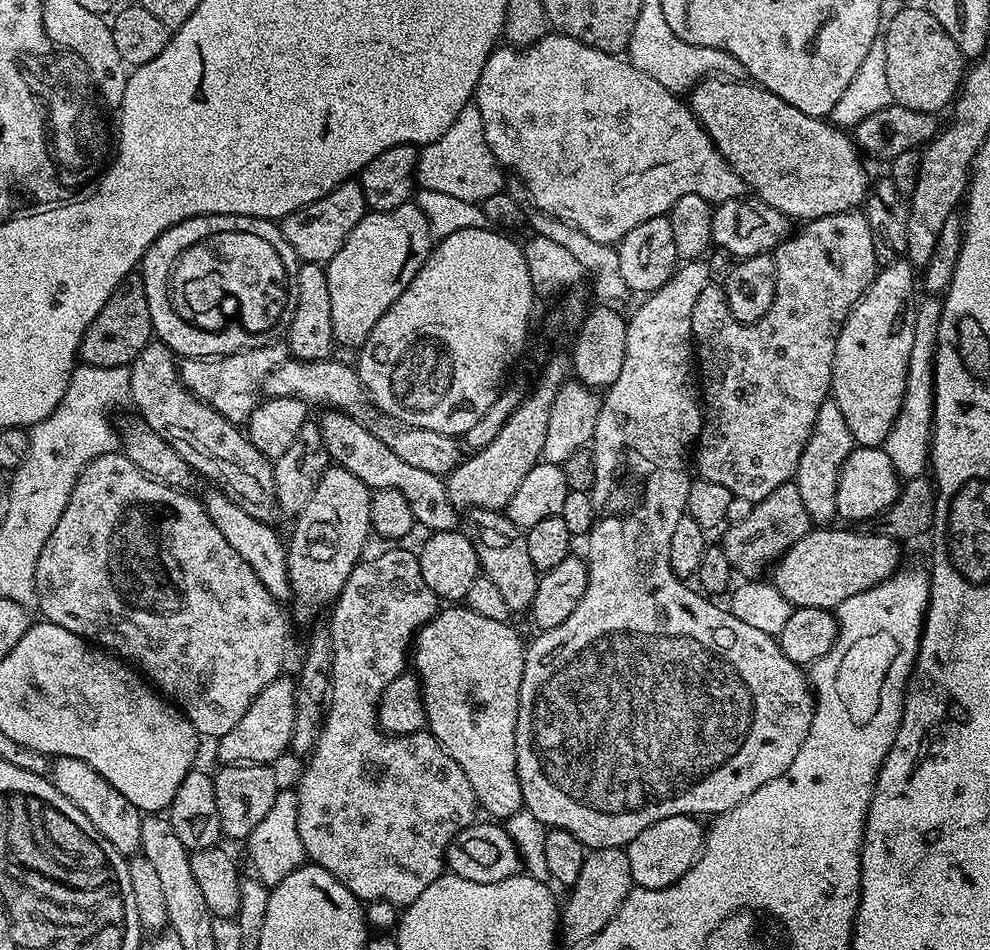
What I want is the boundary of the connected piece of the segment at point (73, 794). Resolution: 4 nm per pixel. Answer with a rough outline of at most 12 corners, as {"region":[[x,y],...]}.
{"region":[[78,758],[50,779],[125,854],[139,849],[140,809]]}

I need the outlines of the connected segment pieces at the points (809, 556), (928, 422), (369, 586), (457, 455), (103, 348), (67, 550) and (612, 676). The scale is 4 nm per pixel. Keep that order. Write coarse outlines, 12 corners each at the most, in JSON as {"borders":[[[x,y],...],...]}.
{"borders":[[[813,527],[771,583],[792,606],[835,610],[901,567],[871,531]],[[944,302],[915,305],[902,406],[882,445],[905,481],[929,471],[932,361]],[[419,555],[334,601],[294,788],[305,857],[412,904],[478,820],[470,778],[376,705],[438,611]],[[288,358],[262,381],[360,420],[409,465],[447,477],[462,444],[376,411],[351,363]],[[129,278],[84,331],[85,364],[123,368],[150,343],[144,284]],[[94,458],[38,554],[47,623],[219,738],[288,620],[203,503]],[[704,262],[627,317],[586,594],[524,653],[524,808],[588,850],[711,818],[805,669],[674,574]]]}

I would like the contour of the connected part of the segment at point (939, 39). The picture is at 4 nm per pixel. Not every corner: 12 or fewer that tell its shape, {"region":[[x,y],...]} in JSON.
{"region":[[927,7],[882,32],[893,101],[939,113],[966,57]]}

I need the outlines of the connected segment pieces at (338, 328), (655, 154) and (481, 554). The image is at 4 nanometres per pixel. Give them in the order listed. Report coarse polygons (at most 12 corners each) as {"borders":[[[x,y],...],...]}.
{"borders":[[[419,203],[365,212],[326,265],[352,350],[434,247]],[[559,34],[474,103],[537,213],[619,245],[744,179],[677,93]],[[469,511],[466,535],[509,613],[527,613],[540,576],[503,511]]]}

